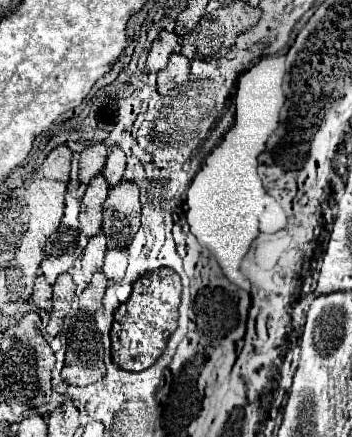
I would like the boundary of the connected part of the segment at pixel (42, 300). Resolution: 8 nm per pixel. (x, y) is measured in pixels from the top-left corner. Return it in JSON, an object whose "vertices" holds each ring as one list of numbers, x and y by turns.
{"vertices":[[39,275,35,281,35,289,33,289,33,303,43,309,43,311,51,311,53,309,53,301,51,301,51,287,47,285,47,281]]}

